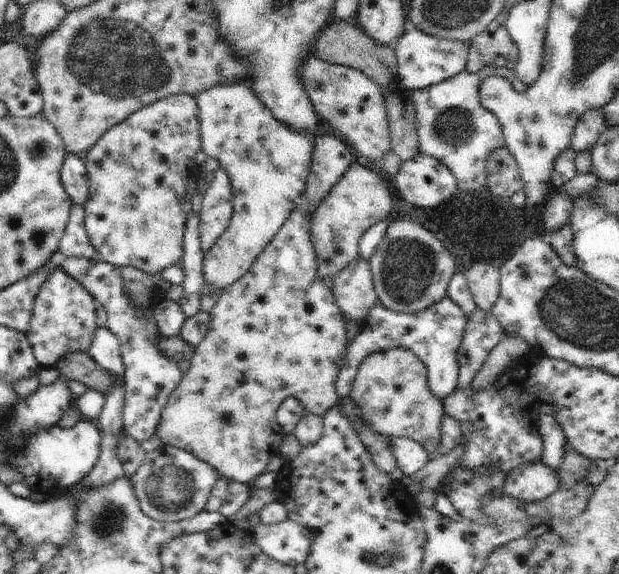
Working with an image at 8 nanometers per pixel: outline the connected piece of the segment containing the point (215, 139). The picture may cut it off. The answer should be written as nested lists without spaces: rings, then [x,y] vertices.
[[[217,85],[204,91],[195,97],[199,108],[200,119],[200,138],[201,138],[201,150],[208,156],[208,158],[217,158],[220,163],[220,168],[225,170],[232,185],[232,204],[233,215],[229,220],[228,228],[218,237],[215,244],[211,246],[211,249],[203,256],[203,277],[205,284],[209,284],[218,287],[221,291],[226,287],[232,285],[236,281],[239,281],[248,271],[252,268],[254,261],[260,256],[260,253],[265,251],[265,248],[271,243],[271,240],[277,235],[277,232],[283,227],[283,224],[288,220],[288,217],[292,214],[294,207],[297,205],[297,201],[304,192],[307,178],[310,174],[312,164],[312,153],[314,152],[316,133],[309,134],[308,132],[296,132],[290,127],[284,125],[283,122],[277,121],[272,114],[272,111],[265,107],[246,85]]]

